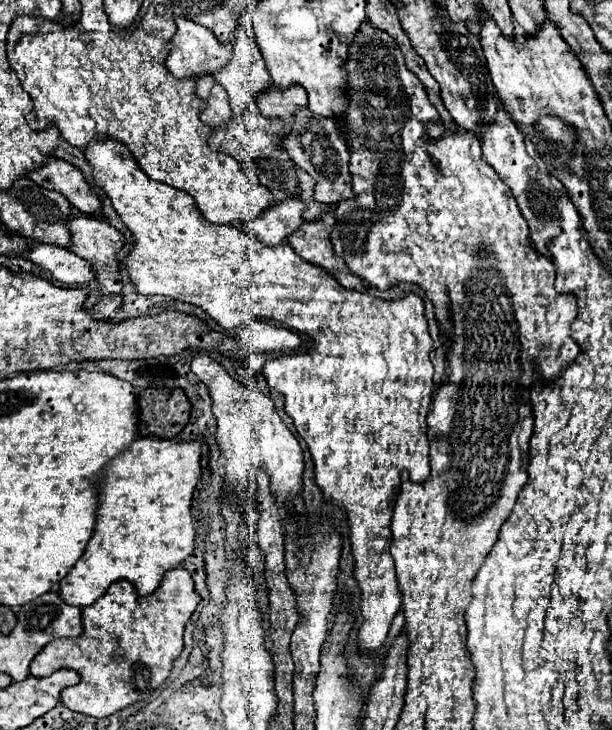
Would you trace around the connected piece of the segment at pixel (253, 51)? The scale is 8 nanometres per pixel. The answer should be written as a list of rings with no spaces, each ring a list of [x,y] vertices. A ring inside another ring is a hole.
[[[243,32],[233,40],[233,56],[215,74],[215,80],[227,90],[235,116],[245,114],[249,104],[257,102],[255,96],[271,86],[271,78],[267,76],[263,56],[253,36]]]

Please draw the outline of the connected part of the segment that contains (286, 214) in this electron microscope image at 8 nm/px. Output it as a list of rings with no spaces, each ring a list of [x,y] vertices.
[[[297,198],[277,200],[255,220],[247,222],[245,228],[247,232],[255,234],[263,244],[275,246],[283,242],[295,228],[299,228],[299,224],[303,222],[303,210],[305,204]]]

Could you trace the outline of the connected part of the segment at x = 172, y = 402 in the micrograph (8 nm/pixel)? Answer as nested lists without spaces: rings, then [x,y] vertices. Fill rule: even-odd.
[[[147,388],[139,392],[141,436],[103,470],[95,532],[83,556],[59,582],[59,596],[67,604],[89,606],[107,592],[109,584],[121,578],[129,580],[141,596],[147,596],[157,590],[165,572],[179,568],[193,554],[199,530],[191,514],[191,500],[201,480],[201,446],[199,442],[157,438],[161,430],[181,430],[189,422],[189,412],[191,404],[181,388]]]

